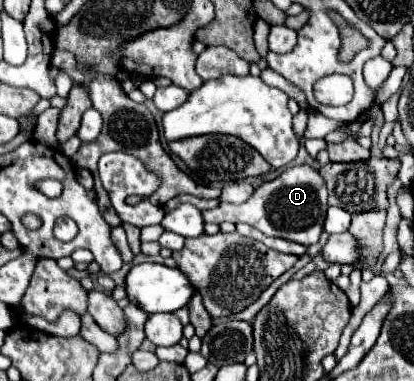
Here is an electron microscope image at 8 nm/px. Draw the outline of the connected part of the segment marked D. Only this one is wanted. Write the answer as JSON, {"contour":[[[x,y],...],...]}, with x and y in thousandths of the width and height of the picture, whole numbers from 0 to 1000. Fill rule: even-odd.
{"contour":[[[746,430],[703,436],[674,467],[630,483],[611,514],[587,535],[529,535],[514,551],[490,551],[486,567],[495,583],[534,588],[534,583],[597,583],[626,598],[645,619],[693,625],[737,646],[751,646],[771,630],[780,609],[790,556],[790,493],[775,457]]]}

